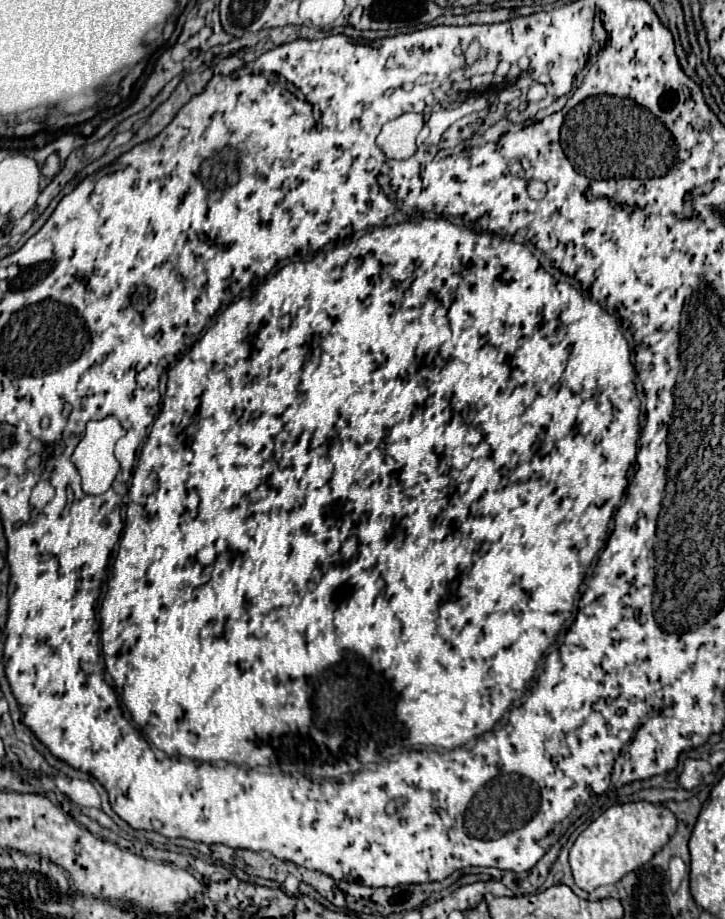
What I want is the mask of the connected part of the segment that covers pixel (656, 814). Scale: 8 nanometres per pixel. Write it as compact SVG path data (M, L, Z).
M625 802L607 808L597 820L593 820L575 840L569 852L569 864L575 884L585 892L593 892L597 886L615 884L627 872L633 872L641 864L649 862L653 854L663 848L675 834L677 820L671 810L651 802Z

